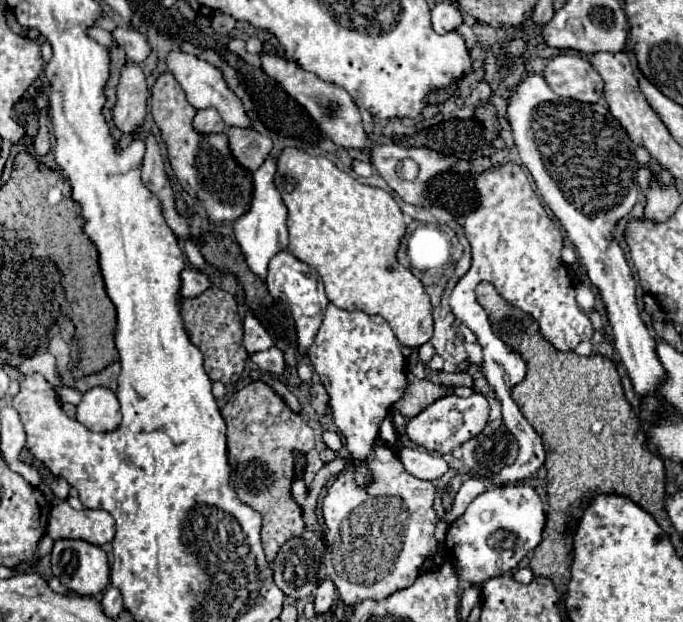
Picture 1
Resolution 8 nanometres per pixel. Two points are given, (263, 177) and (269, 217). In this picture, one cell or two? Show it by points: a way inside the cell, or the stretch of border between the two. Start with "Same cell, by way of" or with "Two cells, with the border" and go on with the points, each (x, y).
Same cell, by way of (264, 194), (271, 213)

